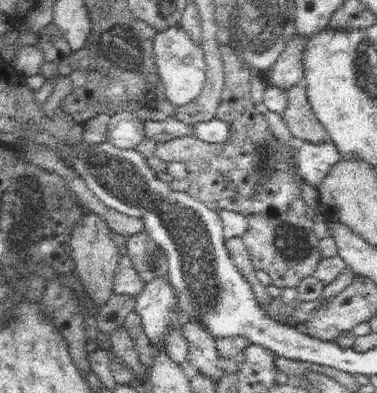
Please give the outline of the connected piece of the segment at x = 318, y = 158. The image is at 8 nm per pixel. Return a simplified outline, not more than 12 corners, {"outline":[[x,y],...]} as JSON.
{"outline":[[299,141],[295,167],[313,187],[341,157],[331,141]]}

